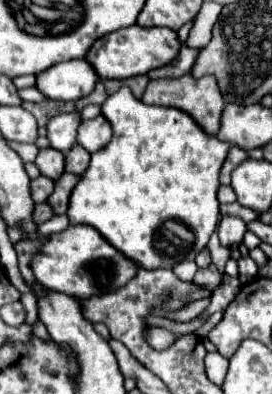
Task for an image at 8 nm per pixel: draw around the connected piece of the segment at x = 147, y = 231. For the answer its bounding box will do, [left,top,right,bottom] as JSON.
[67,86,231,270]

